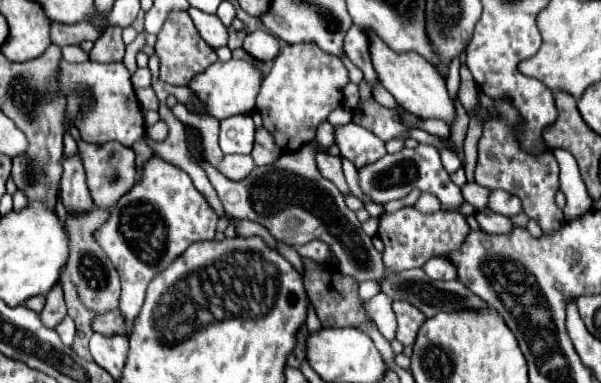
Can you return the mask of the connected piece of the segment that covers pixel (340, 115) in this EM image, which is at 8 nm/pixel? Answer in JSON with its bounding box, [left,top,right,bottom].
[328,107,352,126]

